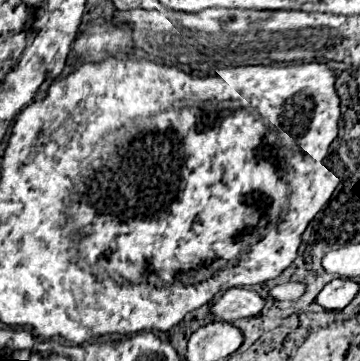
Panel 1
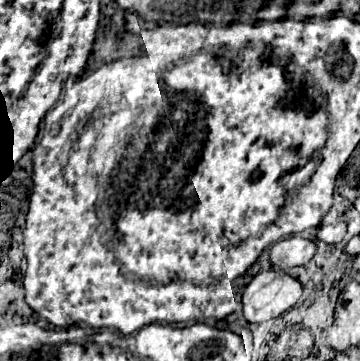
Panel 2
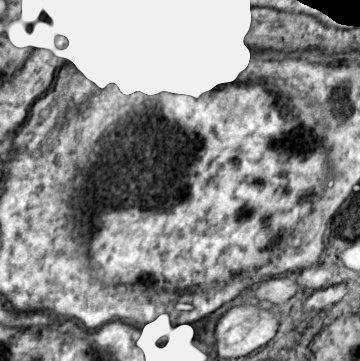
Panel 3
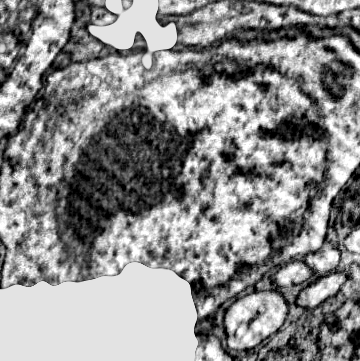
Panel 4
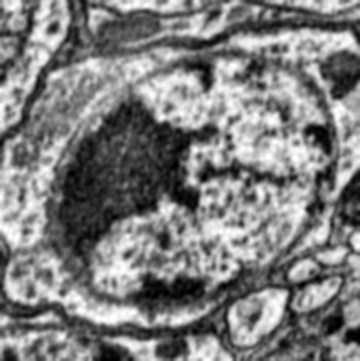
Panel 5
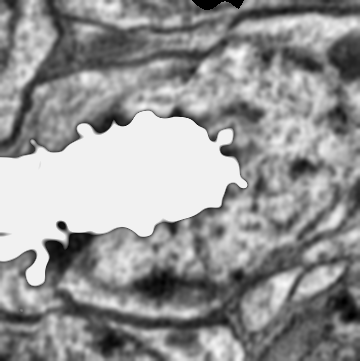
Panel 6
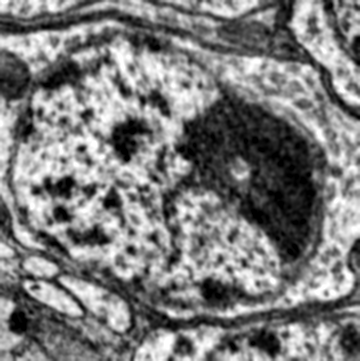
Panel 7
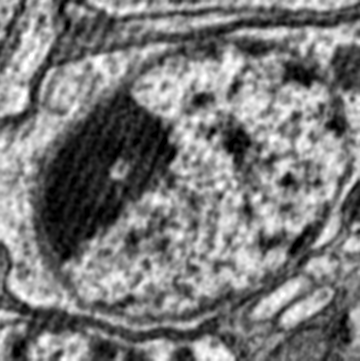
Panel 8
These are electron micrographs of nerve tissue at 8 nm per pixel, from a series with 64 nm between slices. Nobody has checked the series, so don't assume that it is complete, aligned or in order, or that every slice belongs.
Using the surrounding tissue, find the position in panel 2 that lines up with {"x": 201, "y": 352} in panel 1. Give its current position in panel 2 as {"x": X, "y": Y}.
{"x": 257, "y": 310}

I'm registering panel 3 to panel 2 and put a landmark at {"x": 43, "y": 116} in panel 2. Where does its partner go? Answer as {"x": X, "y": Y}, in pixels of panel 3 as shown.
{"x": 32, "y": 102}

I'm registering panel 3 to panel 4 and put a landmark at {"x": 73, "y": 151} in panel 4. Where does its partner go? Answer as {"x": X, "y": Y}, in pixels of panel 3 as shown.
{"x": 80, "y": 145}

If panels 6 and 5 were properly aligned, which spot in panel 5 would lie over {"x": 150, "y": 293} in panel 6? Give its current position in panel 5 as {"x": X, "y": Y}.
{"x": 143, "y": 306}

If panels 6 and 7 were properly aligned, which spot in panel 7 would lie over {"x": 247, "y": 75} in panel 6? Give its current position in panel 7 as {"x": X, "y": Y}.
{"x": 119, "y": 85}

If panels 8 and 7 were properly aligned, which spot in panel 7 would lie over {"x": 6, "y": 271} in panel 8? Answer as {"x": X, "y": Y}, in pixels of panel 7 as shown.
{"x": 353, "y": 269}

